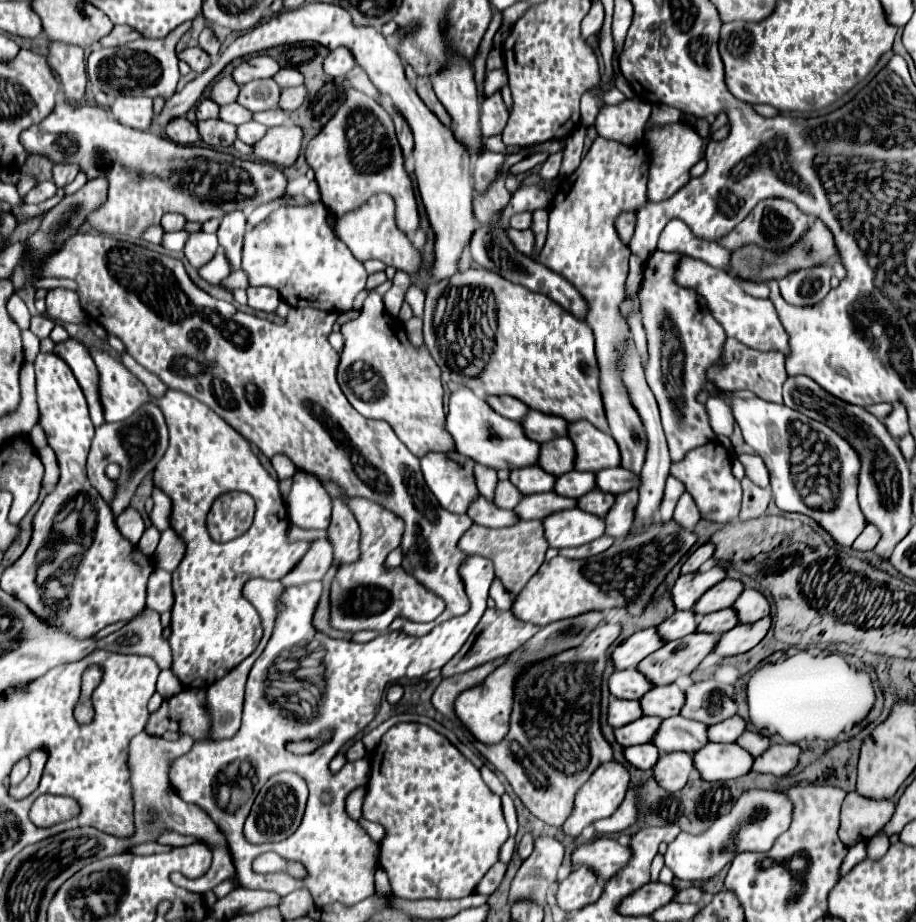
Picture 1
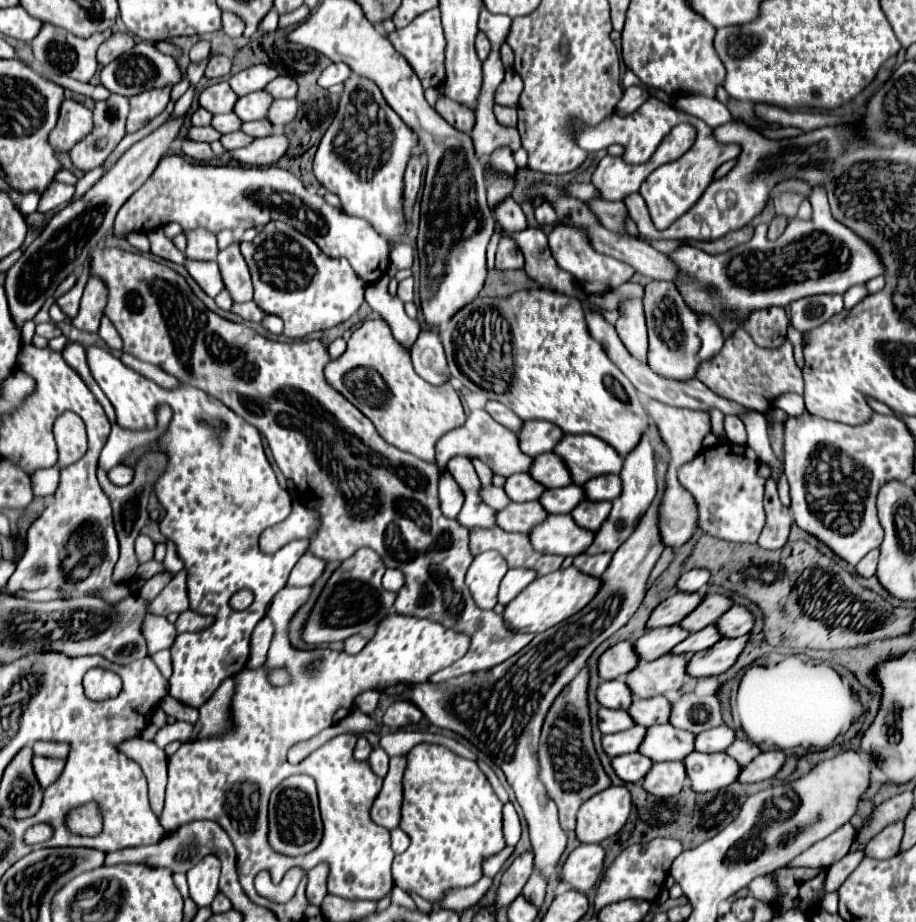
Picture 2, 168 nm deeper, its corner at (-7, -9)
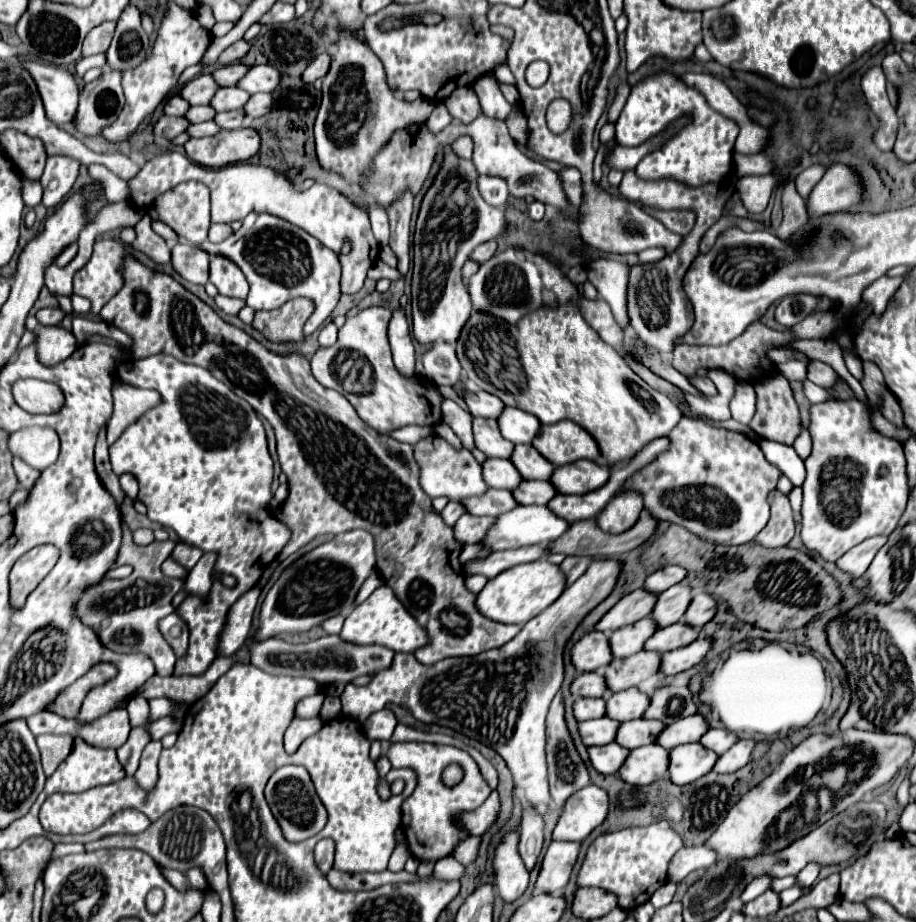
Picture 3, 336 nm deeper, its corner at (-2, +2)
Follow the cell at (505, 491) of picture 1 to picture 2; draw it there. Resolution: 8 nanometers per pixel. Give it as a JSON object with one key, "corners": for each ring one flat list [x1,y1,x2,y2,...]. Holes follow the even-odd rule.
{"corners":[[495,485,483,487,481,497,485,497,485,503,489,503,489,507,493,507,495,511,501,511,511,503,511,499,505,495,505,491,501,487,495,487]]}

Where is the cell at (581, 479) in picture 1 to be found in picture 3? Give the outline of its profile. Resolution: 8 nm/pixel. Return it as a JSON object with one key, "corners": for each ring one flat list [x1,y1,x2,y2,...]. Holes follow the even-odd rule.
{"corners":[[522,480,510,492,518,504,548,504,556,494,552,484,546,480]]}

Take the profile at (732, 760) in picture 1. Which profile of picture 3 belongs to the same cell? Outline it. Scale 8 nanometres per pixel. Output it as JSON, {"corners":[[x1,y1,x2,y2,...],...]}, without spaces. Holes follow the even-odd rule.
{"corners":[[682,744,680,748,670,750,668,772,670,780,678,786,690,784,712,770,716,762,716,754,708,752,708,748,700,744]]}

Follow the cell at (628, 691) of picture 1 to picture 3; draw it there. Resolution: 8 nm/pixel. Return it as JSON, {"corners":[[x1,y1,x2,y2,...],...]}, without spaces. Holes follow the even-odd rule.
{"corners":[[600,672,578,674,570,684,572,696,604,696,604,678]]}

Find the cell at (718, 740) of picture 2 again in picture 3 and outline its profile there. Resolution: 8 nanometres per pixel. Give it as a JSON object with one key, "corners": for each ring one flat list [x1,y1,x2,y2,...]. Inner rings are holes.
{"corners":[[692,714,686,718,680,718,672,724,668,724,668,728,664,728,658,736,656,736,656,744,660,744,666,750,672,750,680,744,688,744,688,742,698,742,700,736,708,730,708,722,704,716,700,714]]}

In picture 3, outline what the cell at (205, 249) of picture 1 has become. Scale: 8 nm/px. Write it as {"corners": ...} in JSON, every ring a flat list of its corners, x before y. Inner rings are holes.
{"corners":[[184,182,184,184,178,184,176,188,160,194,152,208,150,208,150,216,154,220,160,220,164,224,168,224,180,240,188,242,188,244,200,244,206,240,208,236,208,228,210,228,210,192,204,184,200,182]]}

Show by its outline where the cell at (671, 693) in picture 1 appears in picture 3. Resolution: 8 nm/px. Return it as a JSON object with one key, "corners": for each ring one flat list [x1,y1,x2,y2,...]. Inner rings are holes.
{"corners":[[628,688,612,694,606,700,606,716,616,722,628,722,640,718,648,708,648,694,642,694,638,688]]}

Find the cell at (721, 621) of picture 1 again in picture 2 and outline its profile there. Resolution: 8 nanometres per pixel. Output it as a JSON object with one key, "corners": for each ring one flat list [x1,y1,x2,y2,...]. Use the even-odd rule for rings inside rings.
{"corners":[[709,625,697,633,691,633,689,639,681,641,681,645,677,645,673,649,673,653,697,653,697,651,703,651,703,649,709,649,713,647,723,635,719,633,719,629,715,625]]}

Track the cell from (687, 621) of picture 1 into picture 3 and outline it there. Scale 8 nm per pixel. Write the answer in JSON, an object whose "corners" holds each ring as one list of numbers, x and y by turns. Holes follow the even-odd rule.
{"corners":[[642,618,630,626,622,626,614,630,608,636,610,650,614,658,628,658,642,650,644,642,656,632,656,624,652,624,652,618]]}

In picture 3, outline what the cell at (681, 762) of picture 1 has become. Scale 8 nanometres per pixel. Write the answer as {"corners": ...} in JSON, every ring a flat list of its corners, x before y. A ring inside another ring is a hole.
{"corners":[[648,744,630,750,628,758,624,760,618,776,634,786,652,784,668,772,668,750,660,748,658,744]]}

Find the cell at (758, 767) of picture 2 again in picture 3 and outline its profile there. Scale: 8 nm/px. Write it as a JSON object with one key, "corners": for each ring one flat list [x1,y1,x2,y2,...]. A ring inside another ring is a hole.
{"corners":[[738,740,730,750,726,750,722,756,718,756,714,764,714,772,736,772,744,764,750,762,750,754,754,748,754,740]]}

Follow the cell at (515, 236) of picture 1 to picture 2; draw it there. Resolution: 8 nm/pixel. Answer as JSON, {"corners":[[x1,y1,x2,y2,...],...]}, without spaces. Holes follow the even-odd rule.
{"corners":[[509,237,501,239,499,249,497,249,497,261,495,261,497,269,523,269,525,257,523,257,521,249,515,245,517,243]]}

